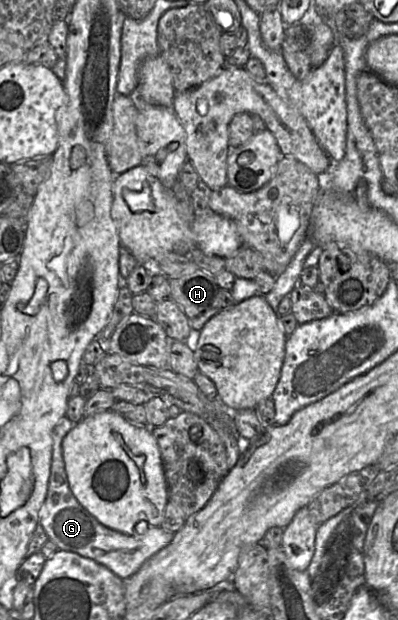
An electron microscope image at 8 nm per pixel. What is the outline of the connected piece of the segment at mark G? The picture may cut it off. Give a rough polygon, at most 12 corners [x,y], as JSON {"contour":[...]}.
{"contour":[[53,430],[47,495],[39,524],[59,550],[127,580],[174,533],[140,521],[139,534],[102,525],[69,487],[62,441]]}

